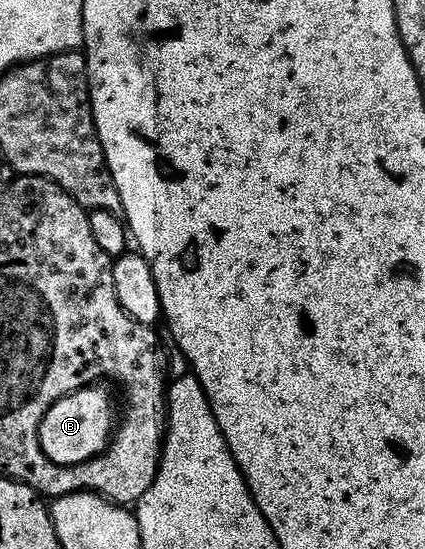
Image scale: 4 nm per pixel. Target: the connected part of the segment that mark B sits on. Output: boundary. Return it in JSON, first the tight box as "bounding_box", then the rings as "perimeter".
{"bounding_box":[39,386,113,464],"perimeter":[[[103,386],[79,388],[76,392],[65,394],[45,414],[39,423],[39,445],[41,450],[54,464],[80,464],[82,460],[91,460],[107,447],[113,431],[113,412],[111,416],[111,396]]]}

